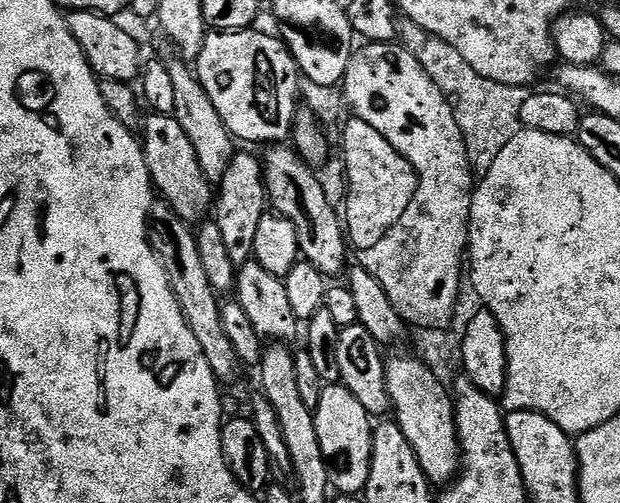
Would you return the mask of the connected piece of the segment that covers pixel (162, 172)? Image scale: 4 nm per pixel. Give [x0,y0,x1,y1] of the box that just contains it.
[140,112,216,223]

